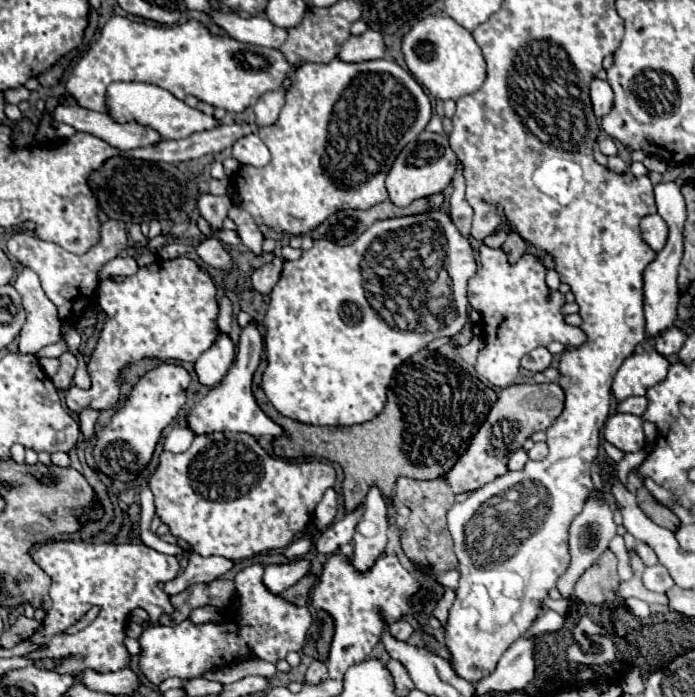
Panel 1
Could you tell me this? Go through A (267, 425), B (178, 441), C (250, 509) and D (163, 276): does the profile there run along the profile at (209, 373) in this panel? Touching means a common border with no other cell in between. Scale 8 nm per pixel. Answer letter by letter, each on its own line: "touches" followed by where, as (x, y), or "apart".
A: touches (228, 370)
B: apart
C: apart
D: touches (207, 349)

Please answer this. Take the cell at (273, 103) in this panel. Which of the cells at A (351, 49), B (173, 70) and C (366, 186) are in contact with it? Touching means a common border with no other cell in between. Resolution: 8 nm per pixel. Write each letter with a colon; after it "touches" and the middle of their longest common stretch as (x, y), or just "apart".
A: apart
B: touches (263, 93)
C: touches (279, 113)

